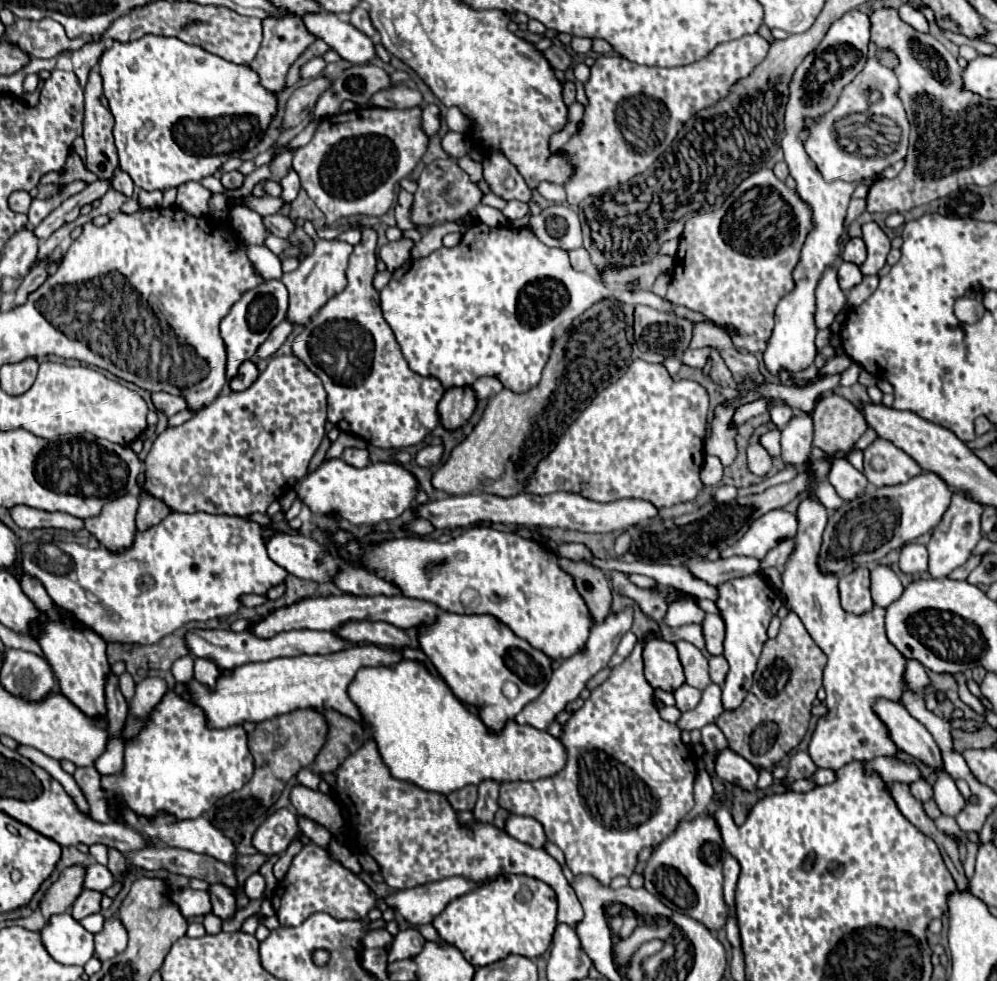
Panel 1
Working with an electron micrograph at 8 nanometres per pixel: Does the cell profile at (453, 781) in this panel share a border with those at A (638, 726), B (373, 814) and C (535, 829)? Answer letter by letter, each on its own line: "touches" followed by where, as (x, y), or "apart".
A: touches (543, 777)
B: touches (400, 778)
C: apart

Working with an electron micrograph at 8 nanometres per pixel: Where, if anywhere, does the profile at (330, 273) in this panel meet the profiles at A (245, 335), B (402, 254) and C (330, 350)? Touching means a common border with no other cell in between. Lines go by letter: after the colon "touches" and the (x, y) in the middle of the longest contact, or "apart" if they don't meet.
A: touches (287, 296)
B: apart
C: touches (335, 294)

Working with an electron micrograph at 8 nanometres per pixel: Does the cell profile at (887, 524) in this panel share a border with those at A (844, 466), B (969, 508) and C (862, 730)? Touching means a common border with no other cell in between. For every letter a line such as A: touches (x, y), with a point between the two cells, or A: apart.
A: touches (858, 495)
B: touches (944, 511)
C: touches (819, 548)

